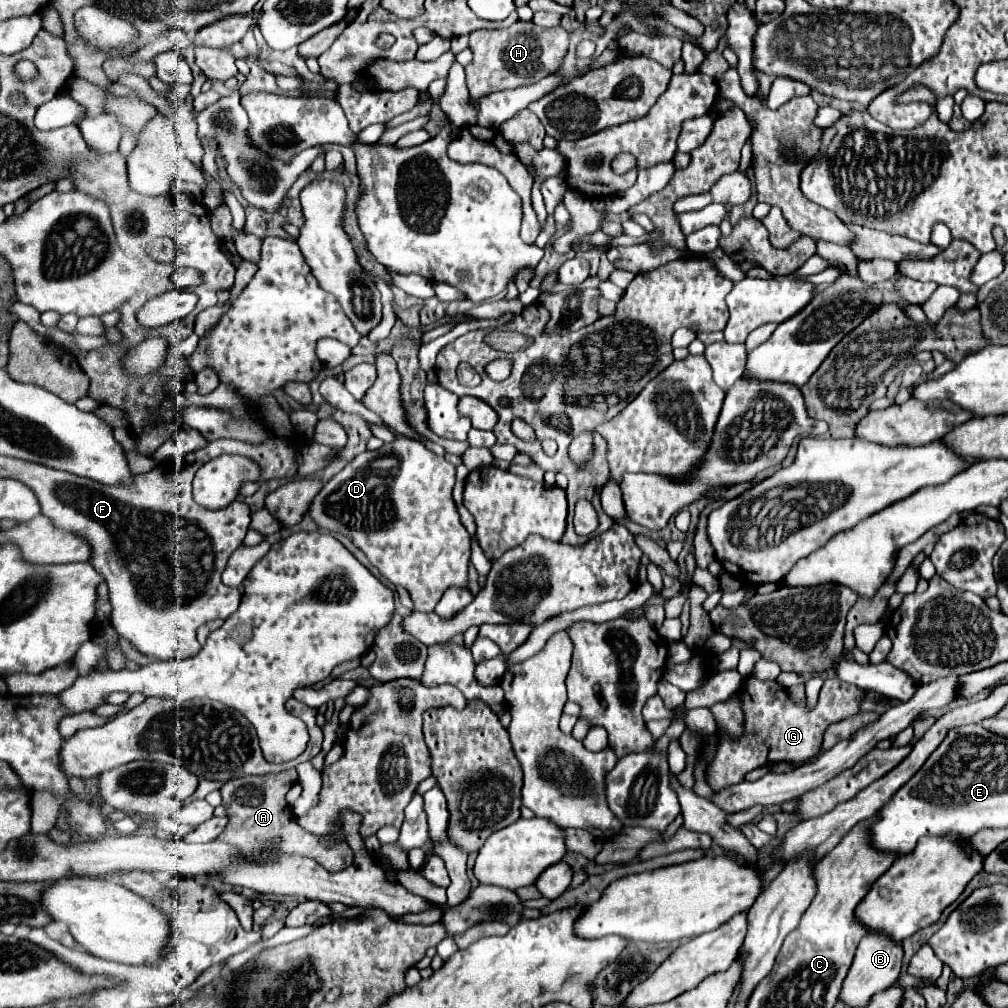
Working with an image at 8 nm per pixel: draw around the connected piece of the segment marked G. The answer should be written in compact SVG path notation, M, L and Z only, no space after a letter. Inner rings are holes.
M755 676L743 678L739 688L739 702L743 704L745 728L743 736L731 740L727 732L717 732L717 750L707 768L707 784L719 792L725 786L737 784L745 778L753 768L761 768L767 762L805 762L815 756L823 742L823 732L829 724L839 722L843 718L855 716L861 710L861 702L867 696L867 690L857 686L839 682L837 678L827 678L815 708L807 708L807 704L797 704L791 700L787 688L783 688L777 680L759 680Z

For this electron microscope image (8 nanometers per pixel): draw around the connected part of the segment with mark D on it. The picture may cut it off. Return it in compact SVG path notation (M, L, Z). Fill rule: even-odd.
M397 436L393 442L383 444L383 446L381 446L379 450L375 450L375 452L367 452L367 450L365 450L363 454L359 454L357 458L353 458L339 474L335 474L335 476L323 486L323 490L315 496L315 500L311 502L311 506L309 506L309 516L313 518L313 522L315 522L317 526L321 526L321 528L325 528L325 530L329 530L329 532L339 532L339 534L343 534L343 536L349 536L349 538L353 540L353 544L369 558L369 562L371 562L389 582L393 582L395 586L403 586L403 588L409 592L409 596L411 596L411 600L413 600L413 608L415 608L417 612L433 612L433 608L437 606L437 602L441 600L443 592L445 592L449 586L467 586L467 566L469 566L469 556L471 556L469 542L471 542L471 540L469 540L469 534L467 534L465 526L463 526L461 520L459 520L459 512L457 512L457 506L455 506L453 496L451 496L453 486L455 486L455 466L453 466L451 462L447 462L445 458L433 454L431 450L427 450L427 448L425 448L421 442L417 442L417 440ZM385 504L389 504L389 508L395 510L395 518L393 518L393 520L385 520L385 518L383 518L383 506L385 506Z

